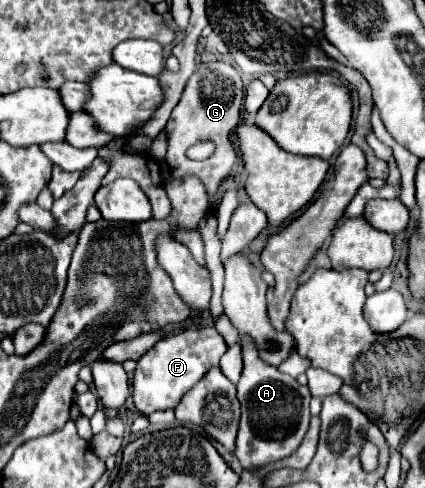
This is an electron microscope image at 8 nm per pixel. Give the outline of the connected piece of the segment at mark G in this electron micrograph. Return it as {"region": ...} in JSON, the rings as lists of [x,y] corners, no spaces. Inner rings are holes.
{"region":[[[210,61],[210,63],[200,63],[198,69],[194,71],[194,75],[188,79],[186,87],[184,87],[184,93],[178,101],[178,105],[172,109],[172,115],[166,123],[166,137],[168,137],[168,153],[166,153],[166,161],[172,169],[172,175],[174,177],[182,177],[182,175],[198,175],[206,189],[208,189],[208,195],[210,195],[210,209],[216,209],[216,191],[218,191],[218,185],[224,181],[224,177],[232,171],[234,163],[238,161],[238,149],[236,149],[236,133],[234,129],[238,127],[238,121],[240,121],[240,105],[242,105],[242,99],[244,99],[244,85],[242,85],[242,77],[240,77],[240,71],[228,63],[222,63],[222,61]],[[202,139],[212,139],[216,143],[216,153],[206,159],[206,161],[190,161],[186,157],[186,149]]]}

